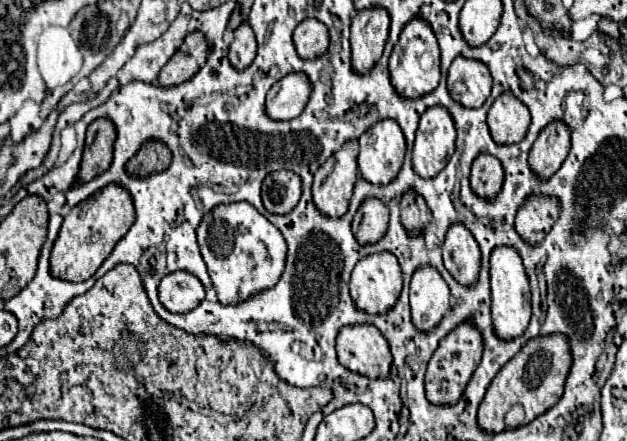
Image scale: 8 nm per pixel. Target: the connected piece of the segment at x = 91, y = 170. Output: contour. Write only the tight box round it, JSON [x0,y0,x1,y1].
[79,117,117,181]

